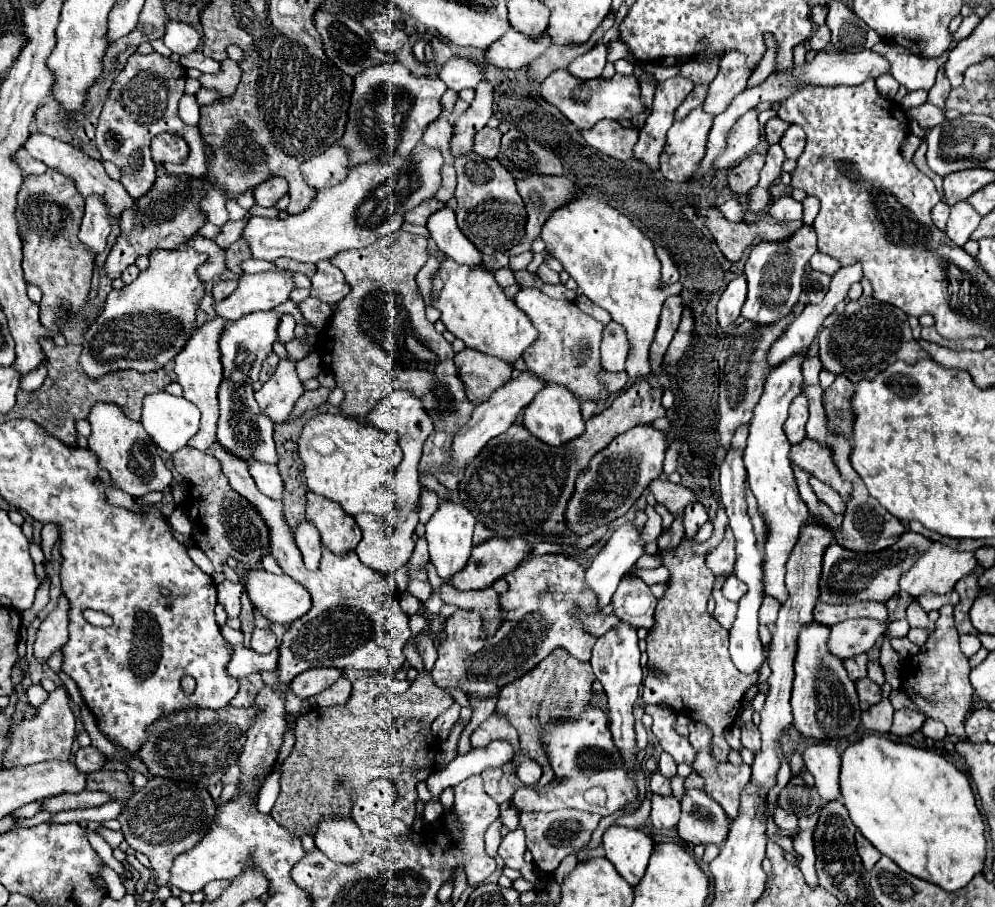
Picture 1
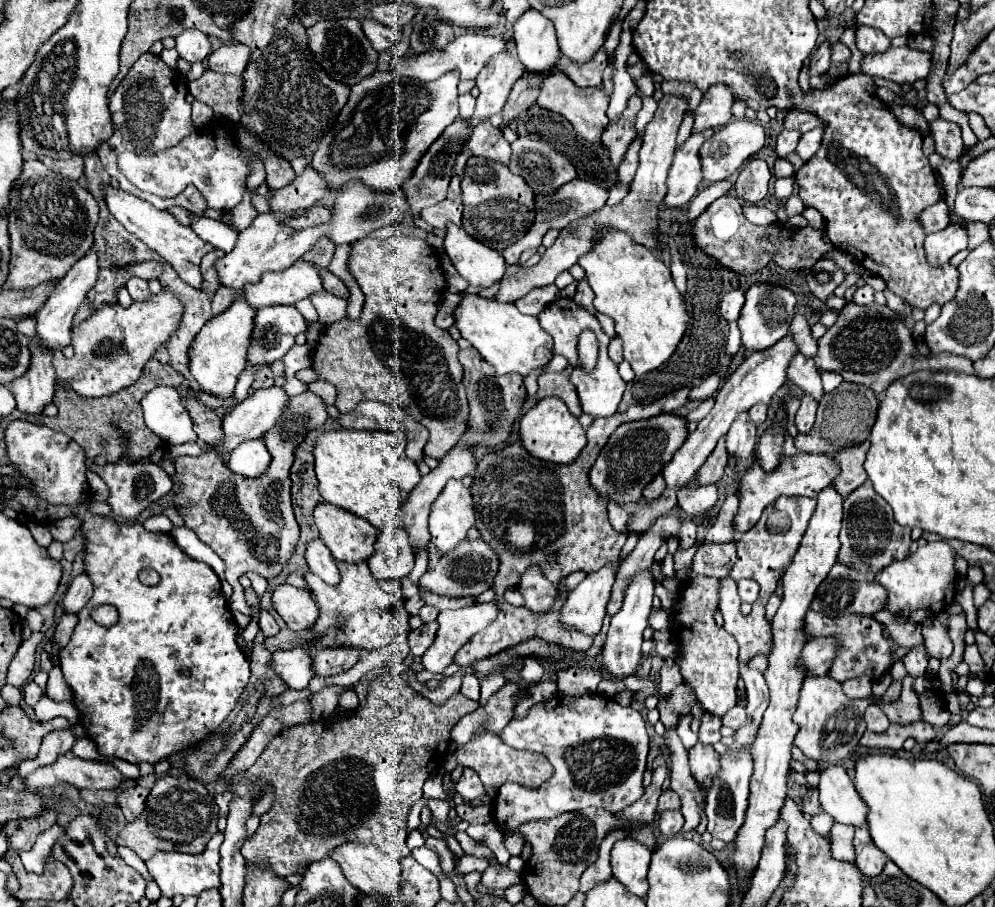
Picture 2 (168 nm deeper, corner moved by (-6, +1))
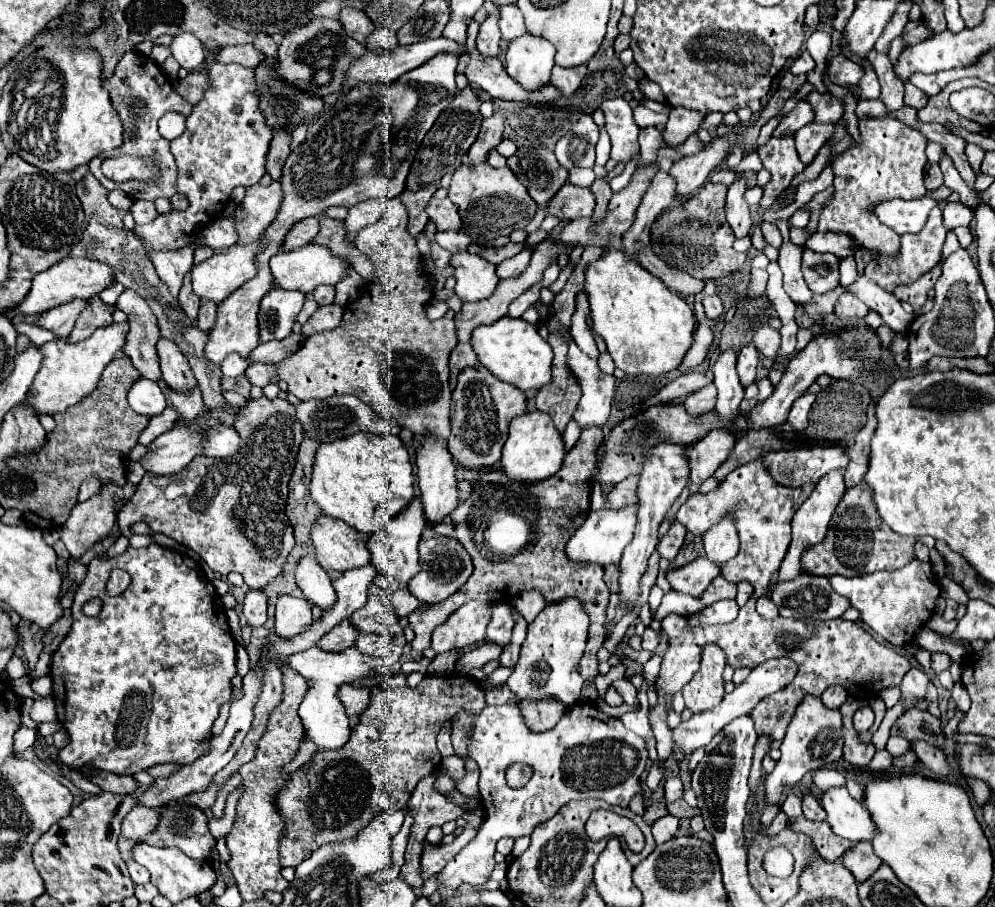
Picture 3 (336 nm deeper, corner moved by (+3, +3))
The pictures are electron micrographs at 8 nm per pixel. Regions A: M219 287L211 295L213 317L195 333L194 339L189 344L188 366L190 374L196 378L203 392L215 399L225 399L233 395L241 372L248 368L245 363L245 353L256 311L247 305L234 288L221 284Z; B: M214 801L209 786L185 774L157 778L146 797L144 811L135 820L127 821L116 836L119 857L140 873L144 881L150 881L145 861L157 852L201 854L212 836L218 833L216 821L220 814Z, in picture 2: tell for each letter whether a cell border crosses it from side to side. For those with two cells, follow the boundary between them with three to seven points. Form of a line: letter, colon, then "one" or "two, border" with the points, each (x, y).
A: two, border (239, 296), (225, 309), (213, 316)
B: two, border (118, 845), (127, 845), (144, 861)

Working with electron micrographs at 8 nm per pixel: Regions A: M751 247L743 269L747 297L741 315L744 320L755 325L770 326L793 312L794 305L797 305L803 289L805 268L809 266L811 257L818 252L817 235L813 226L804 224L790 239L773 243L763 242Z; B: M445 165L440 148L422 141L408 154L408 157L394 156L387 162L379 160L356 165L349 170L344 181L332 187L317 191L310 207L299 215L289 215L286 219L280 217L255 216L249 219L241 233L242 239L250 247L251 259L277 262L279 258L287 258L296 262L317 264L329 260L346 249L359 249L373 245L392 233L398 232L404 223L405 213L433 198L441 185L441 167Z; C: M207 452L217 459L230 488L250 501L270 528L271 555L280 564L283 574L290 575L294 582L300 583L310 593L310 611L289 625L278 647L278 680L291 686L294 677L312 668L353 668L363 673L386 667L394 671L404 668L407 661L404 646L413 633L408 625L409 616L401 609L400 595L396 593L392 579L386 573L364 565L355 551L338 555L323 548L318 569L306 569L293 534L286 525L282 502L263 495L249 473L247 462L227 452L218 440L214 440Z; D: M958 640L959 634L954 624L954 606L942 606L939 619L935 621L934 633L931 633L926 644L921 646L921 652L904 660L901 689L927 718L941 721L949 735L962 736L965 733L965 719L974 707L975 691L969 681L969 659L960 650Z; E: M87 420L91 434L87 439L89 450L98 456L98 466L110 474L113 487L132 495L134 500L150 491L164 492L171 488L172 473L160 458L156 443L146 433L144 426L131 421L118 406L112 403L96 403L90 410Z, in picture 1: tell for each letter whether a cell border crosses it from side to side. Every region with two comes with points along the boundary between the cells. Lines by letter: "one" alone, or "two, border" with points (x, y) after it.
A: one
B: one
C: one
D: one
E: one

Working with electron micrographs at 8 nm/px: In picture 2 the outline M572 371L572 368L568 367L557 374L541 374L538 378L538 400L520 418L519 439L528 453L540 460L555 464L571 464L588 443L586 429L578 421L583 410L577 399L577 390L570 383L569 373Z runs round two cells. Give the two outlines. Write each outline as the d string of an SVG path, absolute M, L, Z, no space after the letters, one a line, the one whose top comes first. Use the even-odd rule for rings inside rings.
M566 368L563 372L557 374L545 373L541 374L538 378L538 392L537 398L546 398L547 396L556 396L564 400L568 410L572 412L574 416L579 417L582 415L583 410L579 399L577 399L577 390L573 384L570 383L569 373L572 368Z
M556 396L538 399L519 422L519 439L522 445L529 454L540 460L555 464L571 464L588 443L586 429L580 424L578 417L568 410L564 400Z

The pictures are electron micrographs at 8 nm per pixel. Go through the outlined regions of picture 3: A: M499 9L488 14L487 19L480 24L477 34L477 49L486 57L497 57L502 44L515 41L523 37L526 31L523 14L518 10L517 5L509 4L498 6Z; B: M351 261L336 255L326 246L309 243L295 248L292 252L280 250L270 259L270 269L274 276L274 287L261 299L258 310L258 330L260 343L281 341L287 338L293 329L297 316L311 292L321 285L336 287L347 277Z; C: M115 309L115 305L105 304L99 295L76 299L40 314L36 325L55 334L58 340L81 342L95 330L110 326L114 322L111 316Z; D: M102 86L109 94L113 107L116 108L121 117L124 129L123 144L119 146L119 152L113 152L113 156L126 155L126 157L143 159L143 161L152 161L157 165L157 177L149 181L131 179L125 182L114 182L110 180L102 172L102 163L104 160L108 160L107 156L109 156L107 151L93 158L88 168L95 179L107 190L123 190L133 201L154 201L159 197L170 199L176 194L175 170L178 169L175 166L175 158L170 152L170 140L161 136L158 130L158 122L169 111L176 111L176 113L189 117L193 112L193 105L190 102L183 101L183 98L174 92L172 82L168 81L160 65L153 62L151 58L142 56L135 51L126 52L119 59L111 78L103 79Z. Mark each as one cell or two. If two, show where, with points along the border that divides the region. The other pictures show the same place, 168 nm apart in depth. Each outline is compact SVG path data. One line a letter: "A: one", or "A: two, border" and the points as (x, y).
A: two, border (499, 9), (498, 25), (502, 43)
B: two, border (274, 286), (302, 290), (308, 296)
C: two, border (88, 299), (76, 316), (74, 325), (66, 338)
D: one

